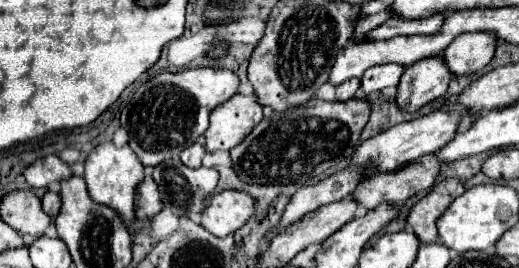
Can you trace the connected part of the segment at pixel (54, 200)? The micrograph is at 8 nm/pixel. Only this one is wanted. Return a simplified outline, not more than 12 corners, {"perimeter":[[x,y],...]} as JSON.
{"perimeter":[[46,192],[42,198],[48,216],[56,218],[62,206],[60,194]]}

